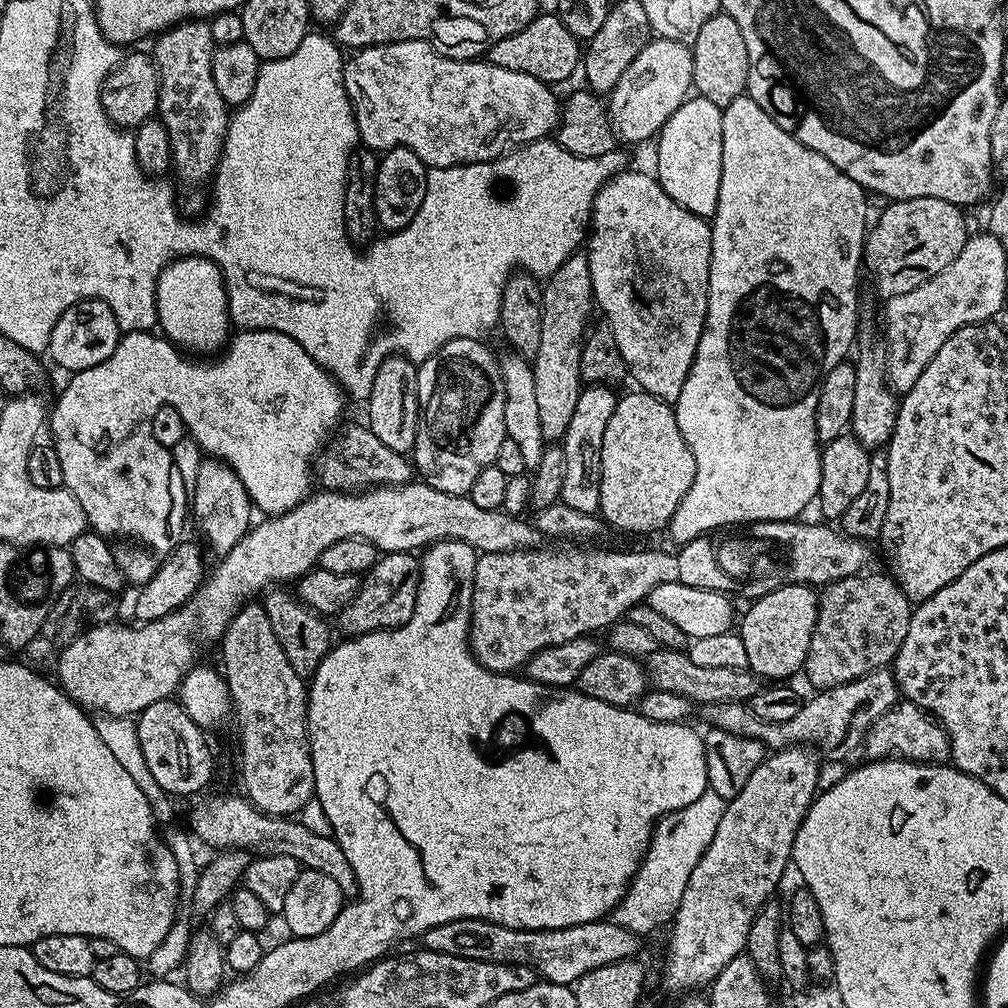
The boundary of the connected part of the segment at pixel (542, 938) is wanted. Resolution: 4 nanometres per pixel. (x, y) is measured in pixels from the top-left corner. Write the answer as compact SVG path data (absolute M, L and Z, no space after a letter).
M462 918L454 922L446 922L426 930L422 934L423 947L438 954L454 954L454 958L470 958L478 962L498 962L499 964L517 964L534 970L541 981L550 984L575 985L590 970L598 970L598 966L610 966L610 962L631 960L637 955L641 941L633 932L607 919L594 922L582 922L578 926L565 928L511 928L495 924L482 918Z

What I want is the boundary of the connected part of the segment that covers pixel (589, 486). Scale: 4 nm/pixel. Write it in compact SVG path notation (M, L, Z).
M589 384L581 387L578 407L574 409L574 419L566 426L562 447L566 454L566 478L562 482L560 500L574 510L600 511L600 483L602 482L602 434L606 434L606 422L614 414L618 399L611 387L602 384Z

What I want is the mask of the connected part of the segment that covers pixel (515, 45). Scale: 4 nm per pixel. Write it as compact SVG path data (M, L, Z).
M537 14L526 30L518 30L518 34L510 34L510 38L502 38L502 42L490 46L486 53L488 63L530 74L530 78L538 78L549 86L557 86L563 80L570 79L575 72L577 75L582 64L581 41L576 40L554 14L544 15Z

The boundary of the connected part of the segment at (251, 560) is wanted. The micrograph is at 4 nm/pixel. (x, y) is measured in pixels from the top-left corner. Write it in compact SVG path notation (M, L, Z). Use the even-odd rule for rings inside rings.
M423 482L394 484L378 489L365 488L359 492L316 490L288 512L261 521L261 524L260 521L253 523L231 554L223 557L216 572L209 573L207 582L178 611L166 614L166 618L161 620L149 620L136 626L140 628L127 628L120 623L115 626L92 626L86 634L81 634L74 638L74 642L59 649L60 661L56 664L56 672L60 675L58 683L67 696L89 713L129 718L135 717L154 702L175 697L185 674L197 663L196 644L215 645L223 640L224 630L244 607L245 601L269 591L273 584L284 586L289 583L287 580L299 581L301 576L319 565L322 553L334 542L342 542L342 538L360 536L363 540L369 540L377 550L424 550L440 540L461 540L480 554L486 551L513 552L523 548L539 548L542 544L535 523L520 524L524 523L521 517L498 514L497 510L478 510L472 500L458 498L454 494L442 494L434 490L434 486Z

